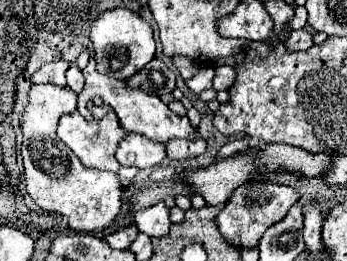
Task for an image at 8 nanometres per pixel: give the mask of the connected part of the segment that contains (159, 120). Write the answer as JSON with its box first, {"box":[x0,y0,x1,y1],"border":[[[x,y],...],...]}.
{"box":[77,59,200,145],"border":[[[90,59],[88,67],[86,67],[82,73],[84,79],[86,79],[86,87],[84,87],[84,91],[78,95],[77,110],[86,120],[91,121],[94,119],[91,112],[87,109],[88,101],[91,97],[100,97],[100,99],[104,99],[106,105],[110,105],[110,107],[116,111],[116,115],[118,115],[118,119],[120,119],[120,125],[122,125],[128,133],[132,133],[132,129],[134,129],[136,133],[142,133],[142,135],[146,135],[146,137],[150,137],[150,139],[154,139],[156,143],[162,143],[162,145],[166,145],[166,143],[172,141],[172,139],[188,139],[188,141],[200,139],[198,129],[190,125],[190,121],[188,121],[186,115],[180,117],[180,115],[172,113],[172,111],[168,109],[168,105],[164,105],[164,103],[162,103],[158,97],[154,97],[154,95],[148,95],[148,93],[144,93],[144,91],[136,91],[136,89],[128,89],[128,87],[126,87],[124,83],[120,83],[118,79],[100,75],[100,73],[96,71],[96,61],[94,61],[94,59]]]}

